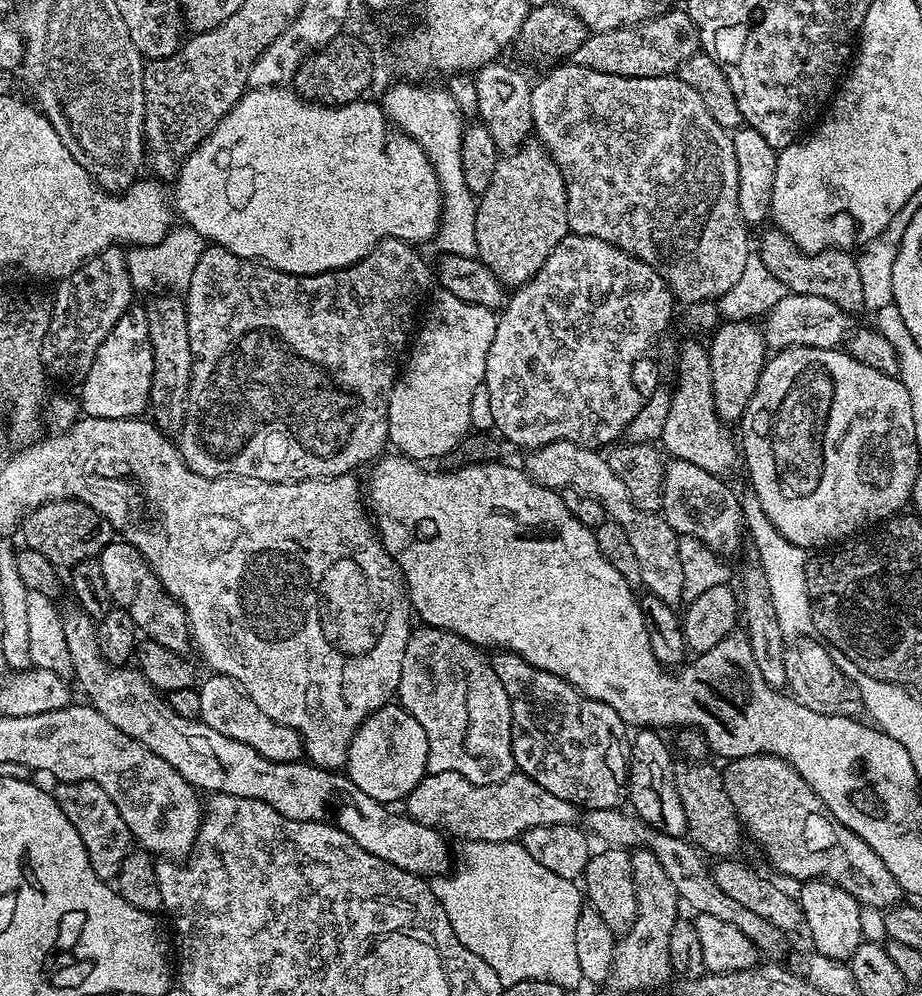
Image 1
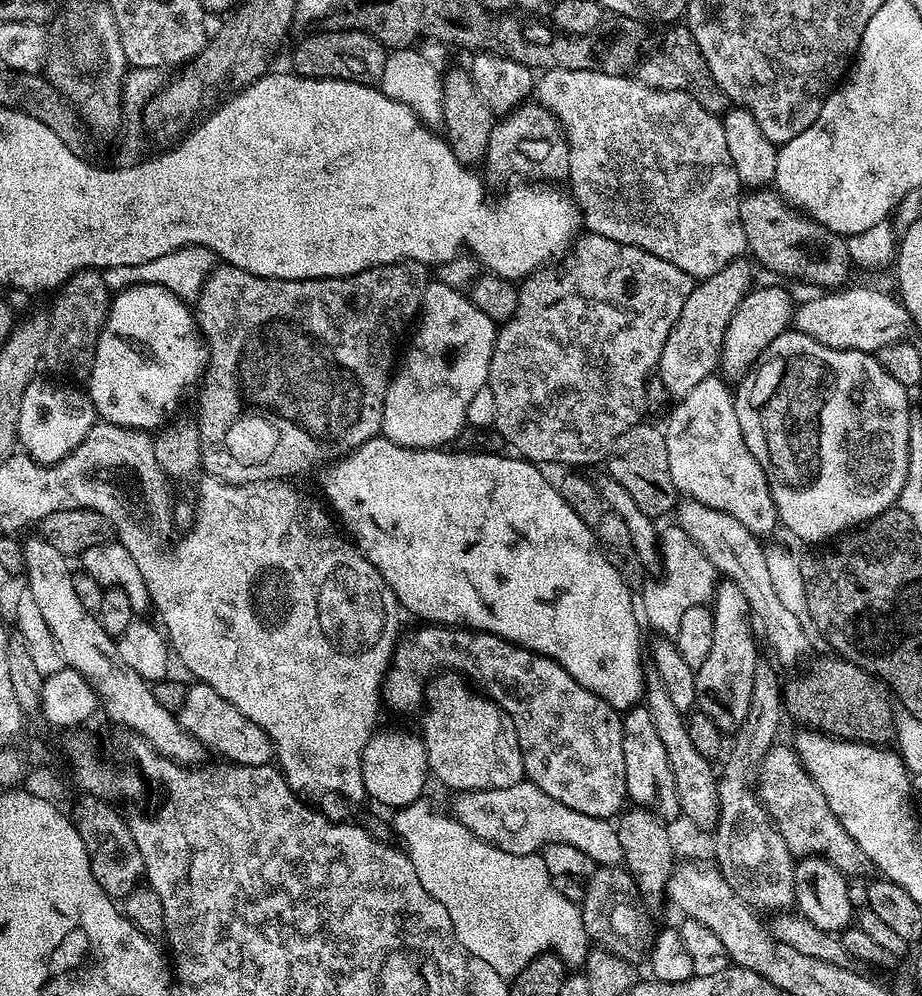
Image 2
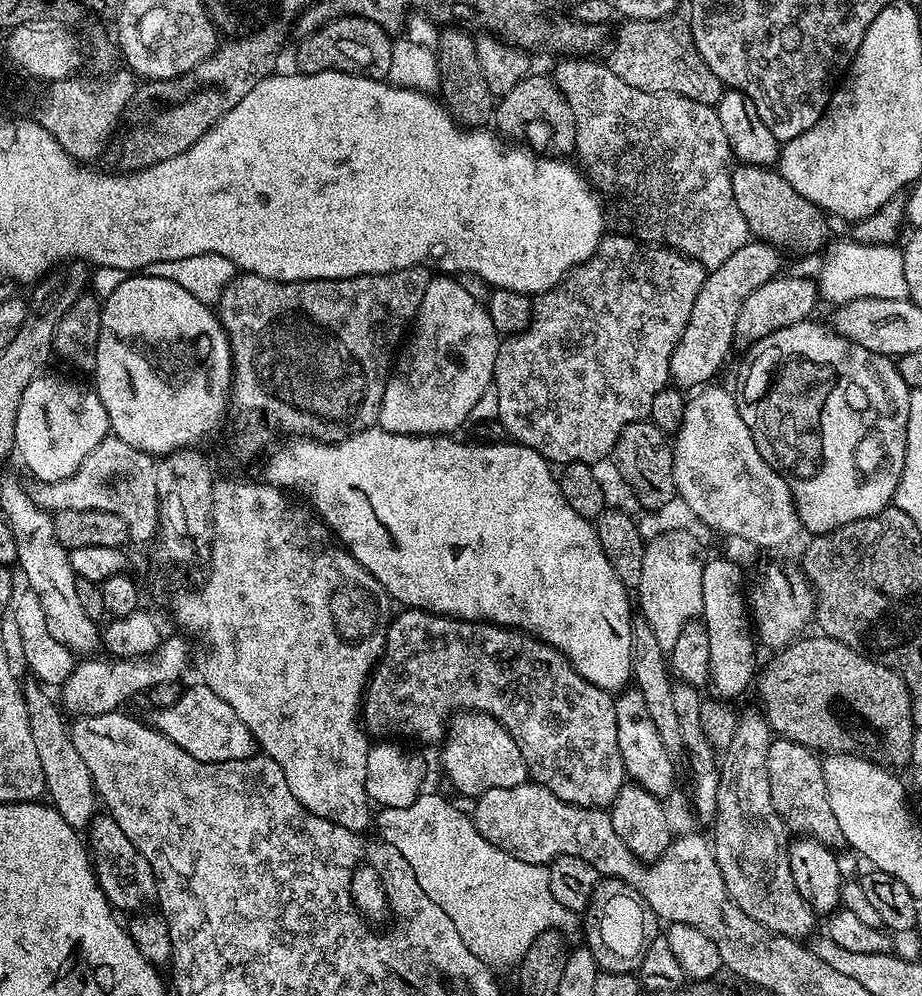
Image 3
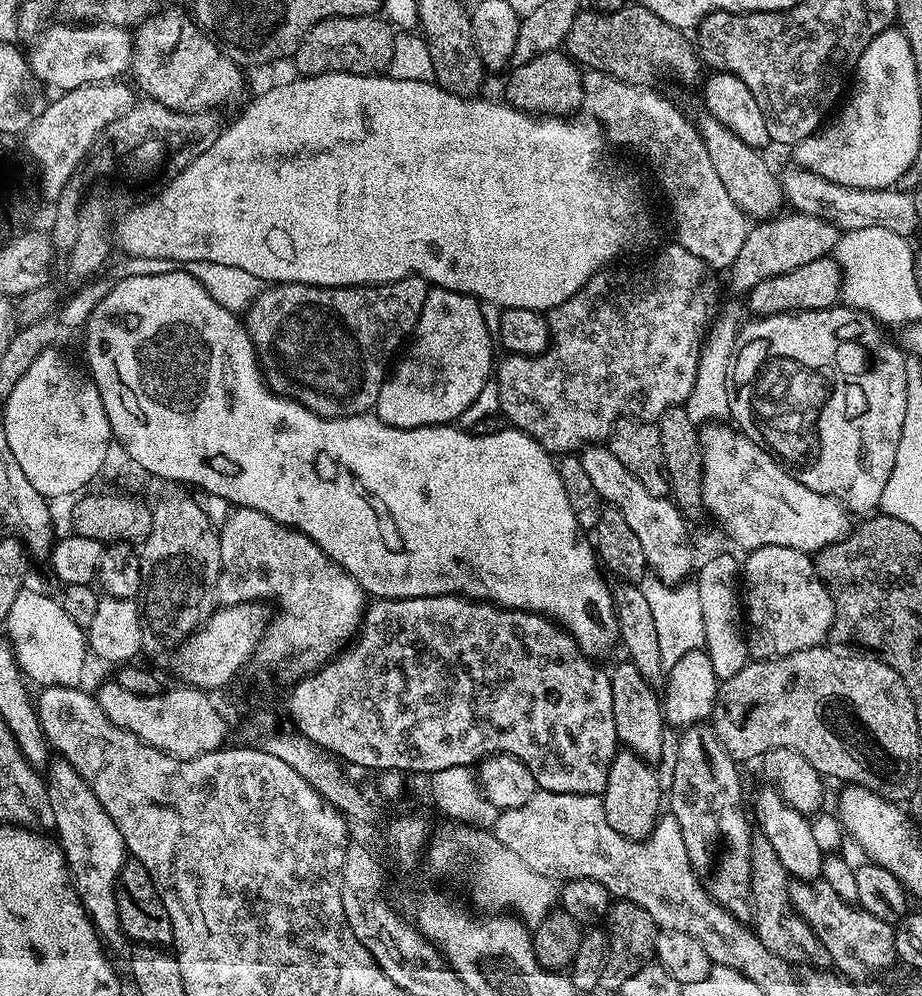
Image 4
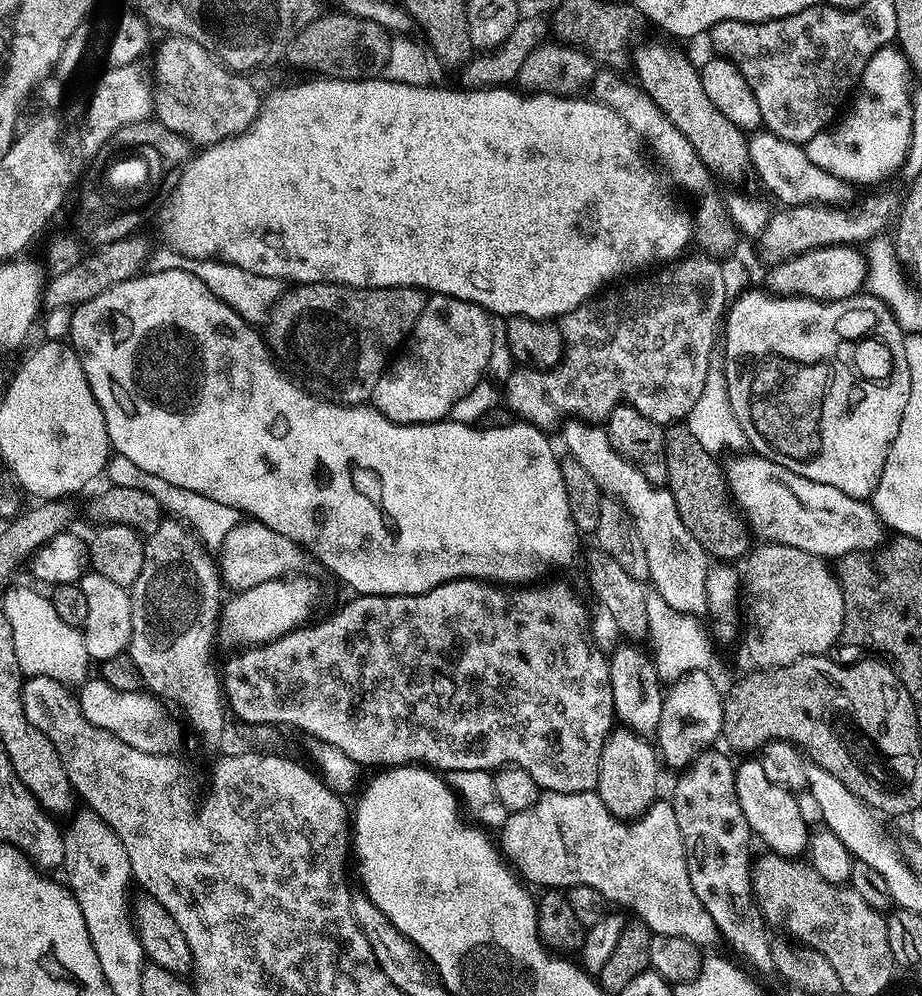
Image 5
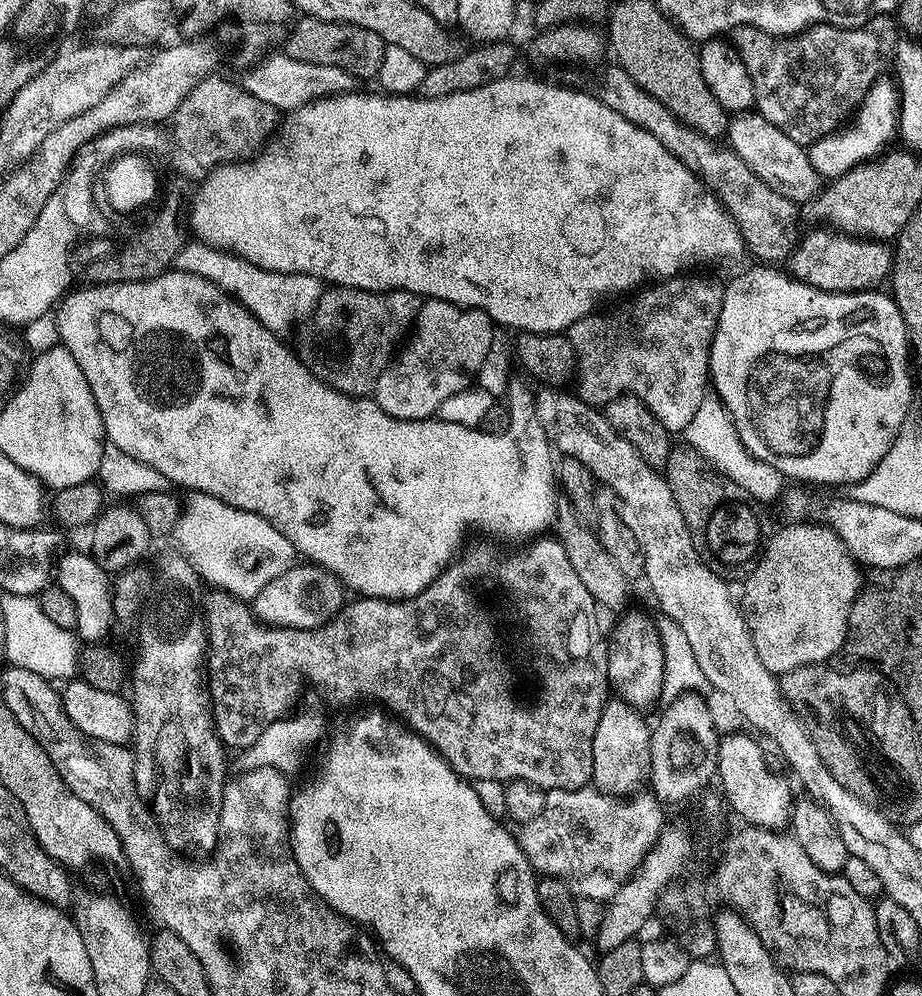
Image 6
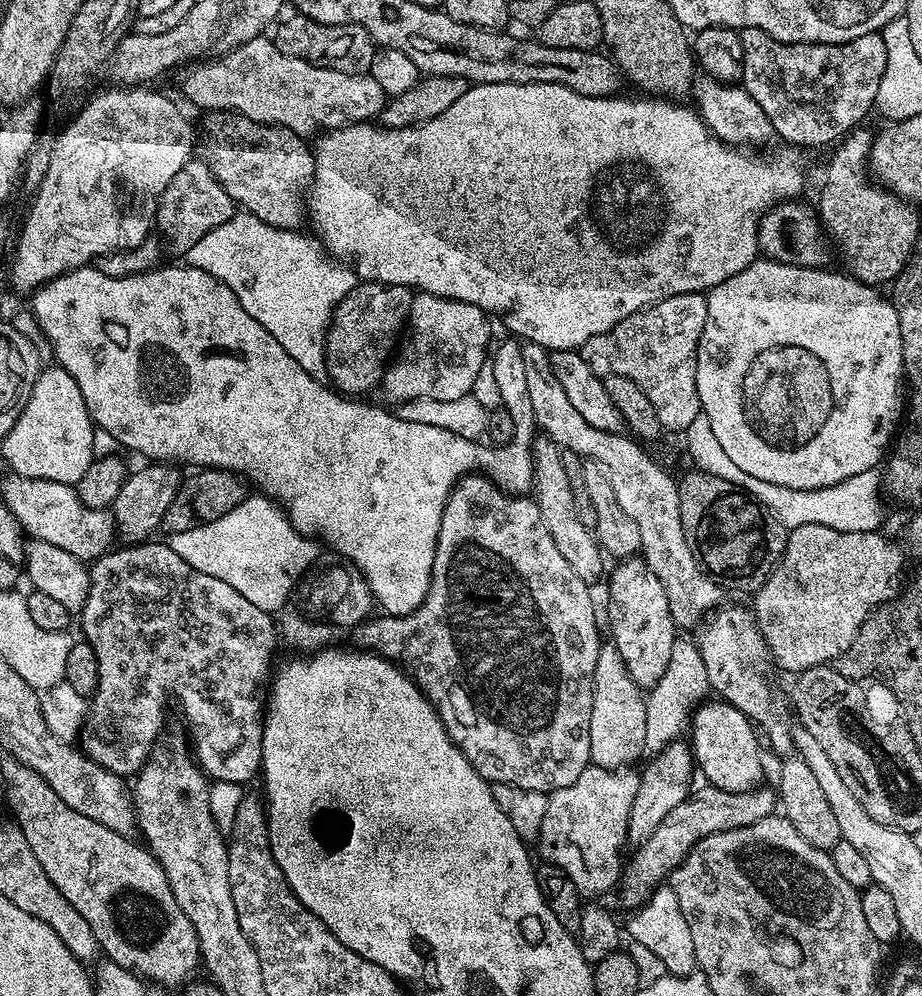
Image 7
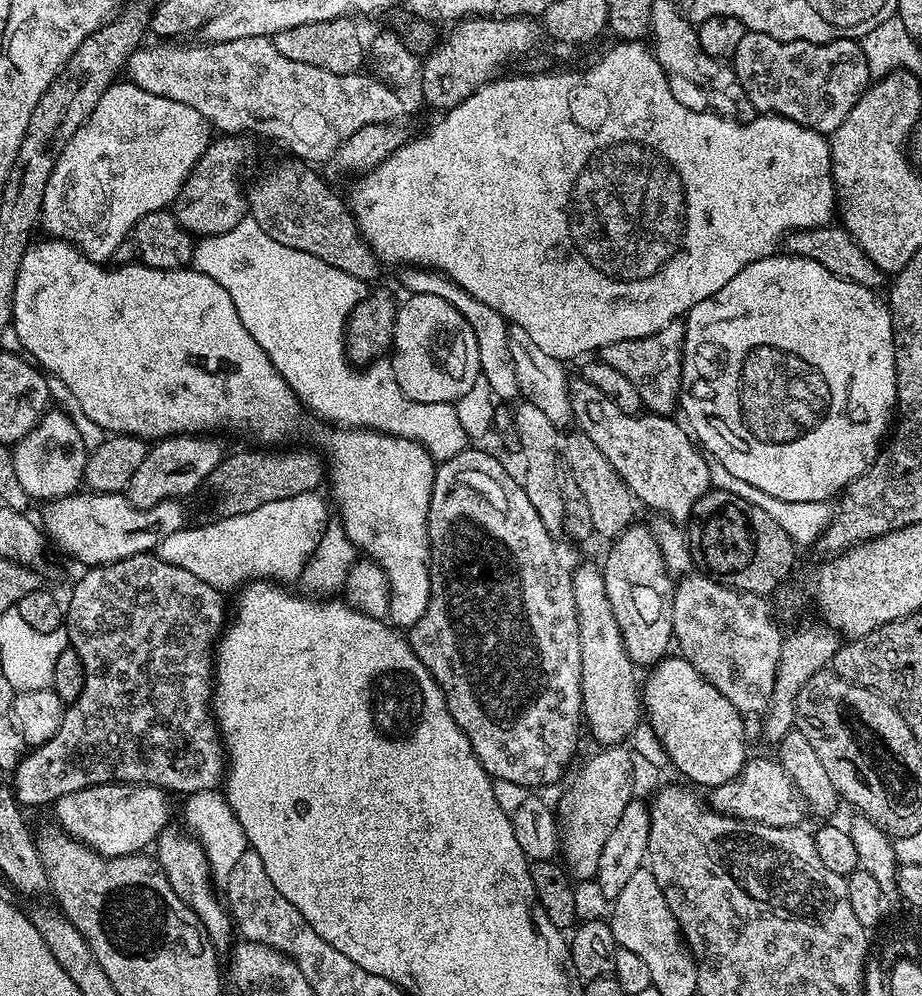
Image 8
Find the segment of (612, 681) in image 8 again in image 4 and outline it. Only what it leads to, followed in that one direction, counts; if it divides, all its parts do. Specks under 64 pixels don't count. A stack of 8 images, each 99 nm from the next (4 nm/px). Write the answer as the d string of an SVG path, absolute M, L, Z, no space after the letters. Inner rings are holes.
M627 750L617 751L616 757L610 762L610 774L606 778L602 799L606 810L606 822L610 822L610 826L614 826L614 830L618 830L618 834L622 834L631 840L646 840L654 830L656 821L662 815L662 809L660 809L660 804L662 808L660 780L656 777L656 771L657 769L649 764L647 760L643 760L638 754Z

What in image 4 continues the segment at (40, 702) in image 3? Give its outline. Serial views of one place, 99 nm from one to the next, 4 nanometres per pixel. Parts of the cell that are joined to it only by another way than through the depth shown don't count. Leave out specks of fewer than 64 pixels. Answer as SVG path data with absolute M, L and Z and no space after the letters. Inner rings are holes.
M53 759L46 768L46 783L56 823L54 836L64 852L68 872L72 875L72 884L75 885L82 906L87 910L88 917L92 919L92 925L96 928L100 939L109 949L120 948L126 944L126 937L118 918L116 897L120 871L126 859L122 834L118 834L114 818L106 814L102 802L94 798L94 790L90 790L82 774L74 770L69 760Z

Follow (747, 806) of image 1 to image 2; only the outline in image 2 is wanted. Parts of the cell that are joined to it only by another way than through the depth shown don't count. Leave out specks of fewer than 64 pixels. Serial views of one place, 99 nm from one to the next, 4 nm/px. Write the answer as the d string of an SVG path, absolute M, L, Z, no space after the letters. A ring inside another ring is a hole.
M783 742L772 745L772 749L760 763L758 791L764 809L772 815L772 821L776 823L776 828L792 851L793 857L824 856L845 874L853 874L860 867L865 867L863 852L854 842L854 838L846 834L842 822L838 822L834 810L830 808L830 802L826 800L826 794L804 769L795 747L788 745L787 748Z

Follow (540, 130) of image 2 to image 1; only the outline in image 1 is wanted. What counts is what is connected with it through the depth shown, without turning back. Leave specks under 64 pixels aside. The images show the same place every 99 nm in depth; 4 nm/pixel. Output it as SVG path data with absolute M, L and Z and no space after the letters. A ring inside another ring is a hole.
M539 142L525 143L519 150L501 155L498 166L494 166L494 178L484 196L479 197L476 206L476 256L509 289L515 290L525 284L550 258L554 246L570 234L568 226L568 199L562 170L554 158Z

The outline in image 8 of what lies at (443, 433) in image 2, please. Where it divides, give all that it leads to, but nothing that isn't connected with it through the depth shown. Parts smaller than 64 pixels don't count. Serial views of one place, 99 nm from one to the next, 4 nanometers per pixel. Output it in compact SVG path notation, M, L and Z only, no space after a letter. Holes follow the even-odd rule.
M412 294L407 297L405 304L401 303L396 309L396 325L392 331L392 346L390 359L392 361L392 377L396 384L414 402L447 404L457 402L467 394L474 380L482 375L478 362L478 342L474 338L474 330L470 330L470 322L450 306L442 298L434 298L434 294Z

